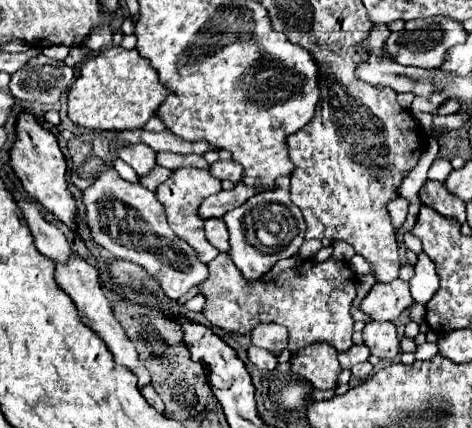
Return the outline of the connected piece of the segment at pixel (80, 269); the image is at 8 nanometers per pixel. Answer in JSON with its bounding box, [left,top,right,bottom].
[55,254,151,388]

